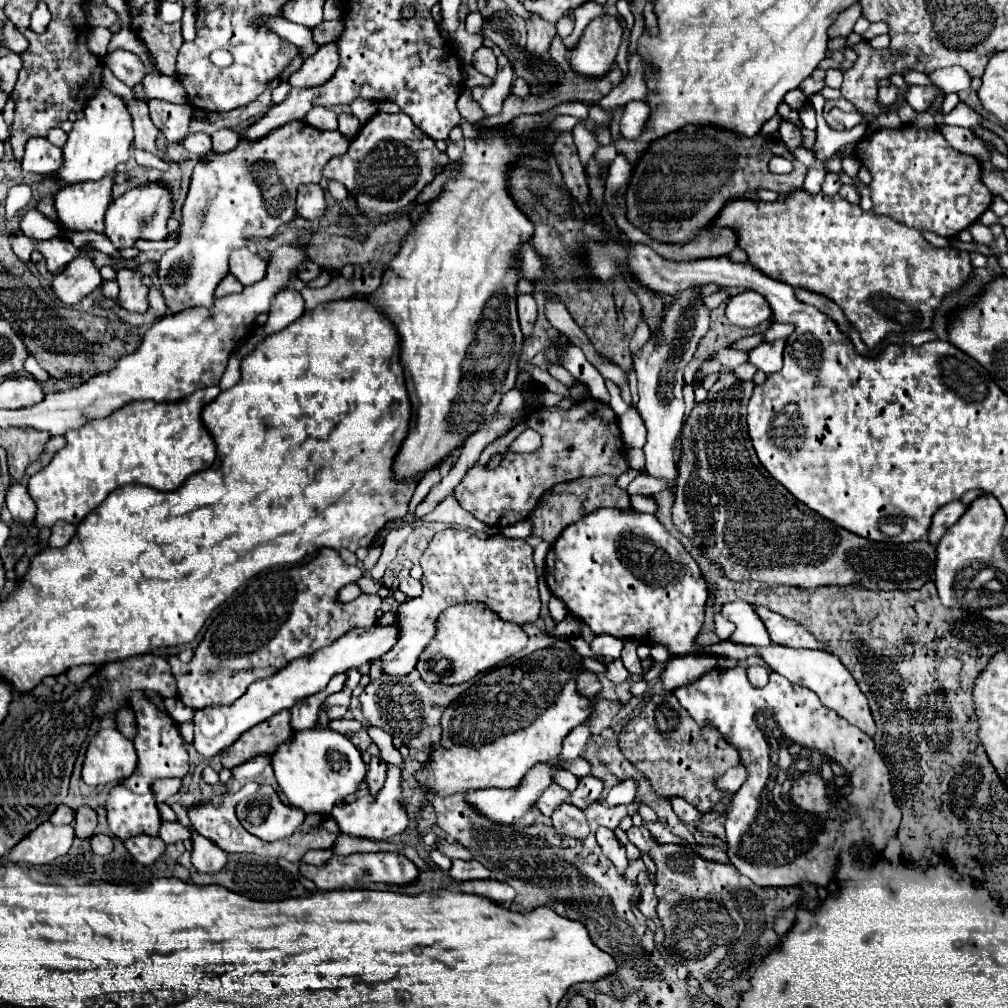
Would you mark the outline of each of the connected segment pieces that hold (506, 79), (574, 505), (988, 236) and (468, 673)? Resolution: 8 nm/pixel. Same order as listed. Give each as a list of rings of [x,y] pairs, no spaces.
[[[498,56],[498,66],[500,66],[498,74],[494,76],[488,88],[482,88],[482,86],[472,88],[472,96],[484,108],[486,116],[494,116],[500,112],[502,102],[510,94],[510,86],[514,82],[512,64],[506,56]]]
[[[594,476],[594,478],[578,478],[572,482],[562,482],[550,492],[544,494],[544,498],[538,502],[538,506],[530,512],[530,520],[534,522],[532,536],[540,536],[544,542],[554,544],[556,536],[562,534],[562,530],[574,522],[578,522],[582,516],[598,510],[598,508],[618,508],[618,510],[630,510],[630,494],[622,488],[618,488],[614,476]]]
[[[974,222],[968,230],[970,230],[970,234],[972,234],[974,242],[978,242],[978,244],[990,244],[990,242],[994,240],[994,236],[992,236],[990,228],[988,228],[988,226],[984,226],[982,222]]]
[[[458,604],[446,608],[442,616],[438,616],[434,640],[430,640],[422,656],[418,656],[416,670],[426,684],[438,682],[454,686],[502,664],[506,658],[526,648],[526,644],[528,636],[518,624],[504,622],[492,610],[482,608],[482,604]]]

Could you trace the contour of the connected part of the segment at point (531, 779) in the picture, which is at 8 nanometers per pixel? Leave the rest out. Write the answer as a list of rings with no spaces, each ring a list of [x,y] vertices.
[[[538,764],[538,768],[534,766],[522,778],[522,784],[518,784],[518,788],[474,790],[466,794],[466,802],[474,806],[474,810],[482,812],[482,816],[488,816],[488,820],[512,826],[528,812],[528,808],[538,800],[548,784],[552,784],[552,770],[558,768],[560,766]]]

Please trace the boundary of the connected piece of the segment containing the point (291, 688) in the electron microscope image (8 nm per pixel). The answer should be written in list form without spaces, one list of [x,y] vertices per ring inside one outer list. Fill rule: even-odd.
[[[374,624],[370,628],[354,628],[354,630],[346,632],[342,638],[338,638],[332,646],[314,652],[312,656],[292,660],[286,668],[282,668],[274,676],[254,682],[246,690],[246,694],[240,696],[234,704],[230,704],[230,706],[208,706],[208,708],[196,710],[196,716],[194,716],[194,726],[196,726],[194,748],[204,758],[212,758],[212,756],[224,752],[228,746],[232,746],[252,726],[260,724],[262,720],[270,718],[272,714],[276,714],[280,710],[292,708],[296,702],[324,690],[332,676],[336,676],[340,672],[348,672],[350,668],[358,668],[366,662],[374,662],[376,658],[386,654],[396,642],[398,642],[398,626],[396,624],[392,624],[392,626]]]

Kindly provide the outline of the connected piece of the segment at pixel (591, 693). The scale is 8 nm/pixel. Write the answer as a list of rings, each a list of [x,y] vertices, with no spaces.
[[[582,672],[582,676],[578,676],[578,692],[582,692],[586,698],[596,698],[602,692],[598,676],[594,672]]]

